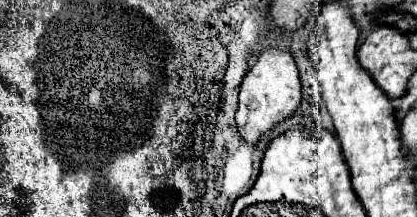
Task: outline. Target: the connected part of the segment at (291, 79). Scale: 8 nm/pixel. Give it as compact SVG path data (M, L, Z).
M267 46L249 66L239 88L239 110L235 116L241 136L255 144L263 132L269 132L279 120L291 116L301 102L301 84L295 60L289 50Z

